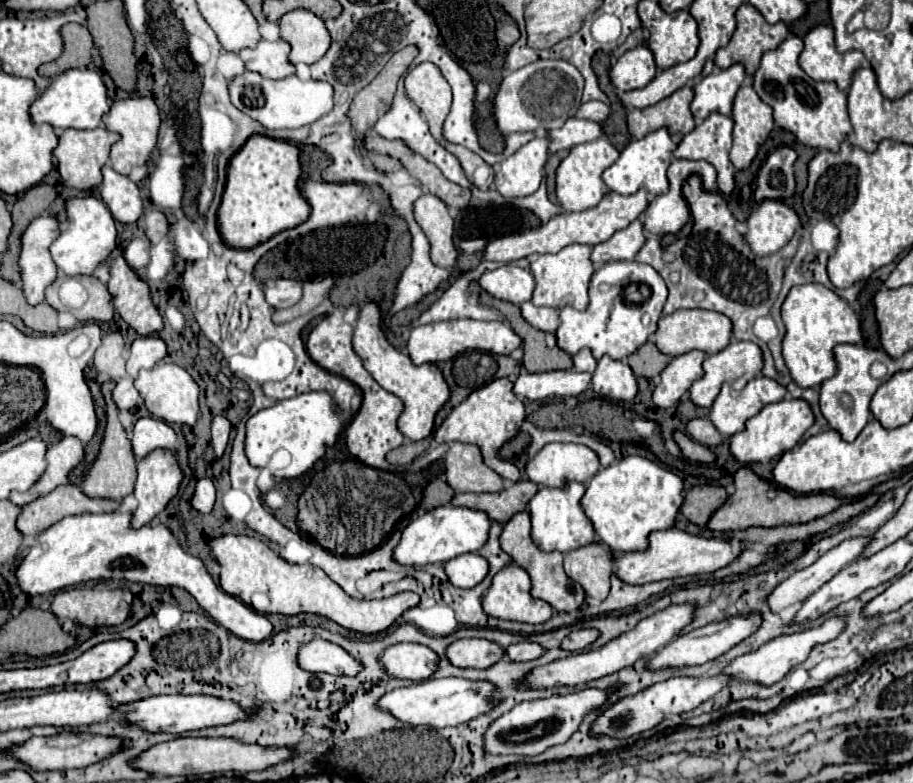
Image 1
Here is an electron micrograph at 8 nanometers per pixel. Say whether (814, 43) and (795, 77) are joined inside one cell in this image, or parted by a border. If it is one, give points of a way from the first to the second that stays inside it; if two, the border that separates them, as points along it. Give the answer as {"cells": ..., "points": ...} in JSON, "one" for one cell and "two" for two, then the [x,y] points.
{"cells":"two","points":[[803,38],[804,48],[798,59],[799,66],[813,80],[834,82],[842,91],[846,91]]}

